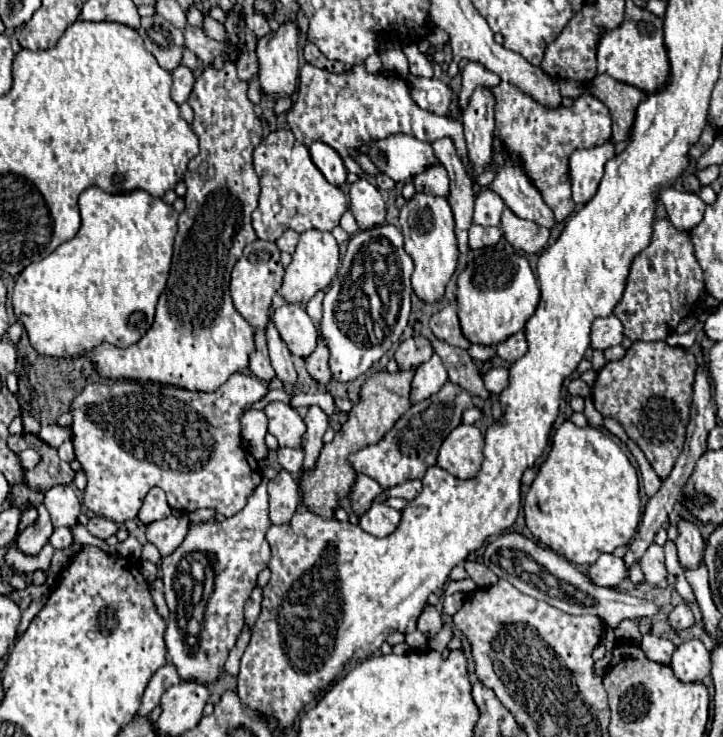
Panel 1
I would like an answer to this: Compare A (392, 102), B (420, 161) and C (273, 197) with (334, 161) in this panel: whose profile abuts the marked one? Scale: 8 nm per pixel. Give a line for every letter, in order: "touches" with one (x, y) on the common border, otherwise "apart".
A: touches (327, 145)
B: apart
C: touches (320, 170)

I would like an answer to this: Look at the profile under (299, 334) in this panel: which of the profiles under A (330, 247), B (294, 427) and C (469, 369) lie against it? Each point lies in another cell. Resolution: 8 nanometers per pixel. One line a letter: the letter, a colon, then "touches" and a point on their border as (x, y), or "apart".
A: touches (291, 303)
B: apart
C: apart

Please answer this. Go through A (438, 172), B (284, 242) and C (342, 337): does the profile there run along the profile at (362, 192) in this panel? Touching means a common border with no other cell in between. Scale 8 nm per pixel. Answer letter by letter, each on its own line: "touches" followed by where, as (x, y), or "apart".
A: apart
B: apart
C: touches (371, 226)

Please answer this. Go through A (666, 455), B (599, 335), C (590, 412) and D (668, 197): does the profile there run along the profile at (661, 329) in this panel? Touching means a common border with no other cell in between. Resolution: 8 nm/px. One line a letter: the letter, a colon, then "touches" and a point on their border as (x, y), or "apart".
A: touches (648, 341)
B: touches (621, 323)
C: apart
D: touches (675, 227)

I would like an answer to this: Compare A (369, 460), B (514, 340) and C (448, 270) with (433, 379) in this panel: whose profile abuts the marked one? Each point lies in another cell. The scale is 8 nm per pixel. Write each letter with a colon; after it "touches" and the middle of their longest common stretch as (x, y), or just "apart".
A: touches (432, 394)
B: apart
C: apart

